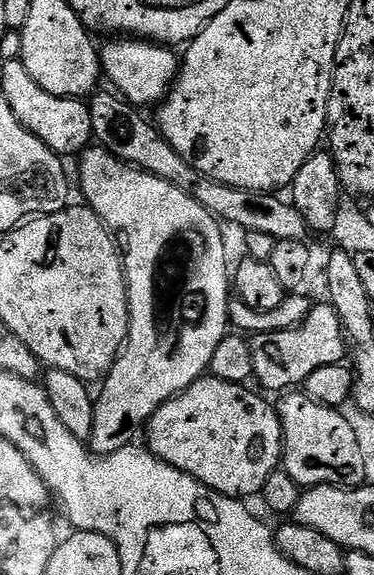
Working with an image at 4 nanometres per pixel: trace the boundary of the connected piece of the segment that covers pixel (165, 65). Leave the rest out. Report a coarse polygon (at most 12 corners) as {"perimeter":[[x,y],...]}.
{"perimeter":[[118,37],[100,51],[109,86],[139,108],[167,98],[179,56]]}

